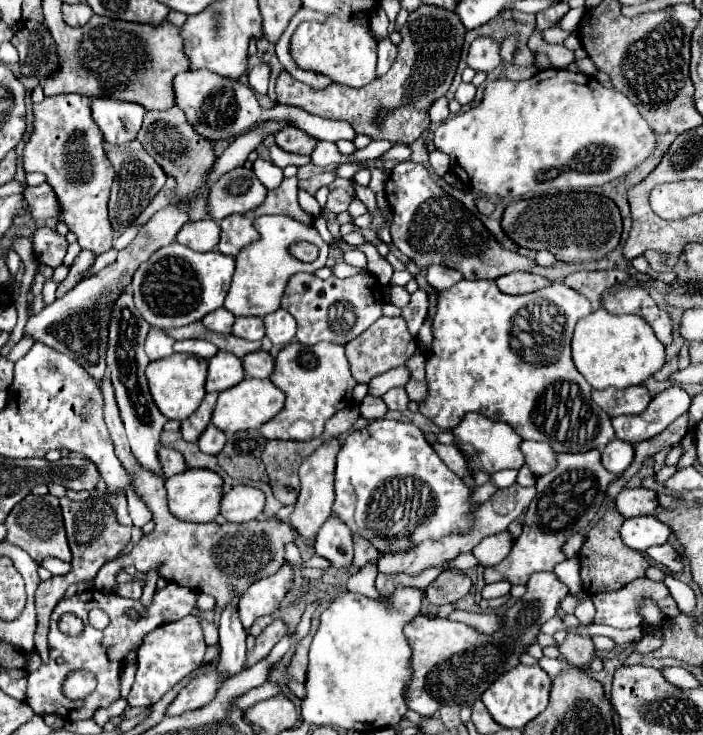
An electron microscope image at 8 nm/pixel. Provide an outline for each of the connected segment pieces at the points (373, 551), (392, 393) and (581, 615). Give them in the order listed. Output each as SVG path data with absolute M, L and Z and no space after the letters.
M353 536L355 540L355 566L363 568L365 564L375 564L379 560L379 552L377 548L373 548L373 544L369 544L365 538L361 536Z
M393 388L393 390L389 390L385 396L383 396L383 400L385 400L385 404L387 404L387 408L389 410L407 410L407 404L409 404L409 396L407 396L407 392L403 390L403 388Z
M583 598L577 604L577 608L575 608L575 616L579 618L581 624L591 624L593 618L595 618L595 606L593 606L593 602L589 598Z

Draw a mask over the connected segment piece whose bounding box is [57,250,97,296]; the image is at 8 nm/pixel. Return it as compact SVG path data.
M83 250L77 258L75 258L75 262L73 262L73 266L71 266L71 272L69 272L69 276L59 284L59 288L57 288L57 296L63 296L67 290L71 290L79 280L81 280L81 274L95 262L95 254L93 252L89 252L89 250Z

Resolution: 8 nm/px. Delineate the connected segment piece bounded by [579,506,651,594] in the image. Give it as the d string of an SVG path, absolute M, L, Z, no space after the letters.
M609 506L605 510L605 516L587 532L587 538L579 550L579 560L581 560L581 580L583 580L583 590L589 594L597 594L597 592L611 592L617 588L623 588L625 584L633 582L635 578L645 576L647 568L651 566L649 560L635 552L629 550L621 536L619 536L619 528L623 524L623 516L615 510L615 506Z

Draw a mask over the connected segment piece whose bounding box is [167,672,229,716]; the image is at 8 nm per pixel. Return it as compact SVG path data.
M209 672L199 678L193 678L171 702L171 706L167 708L167 716L179 716L183 712L197 710L197 708L209 704L227 678L229 676L217 676L217 672Z

